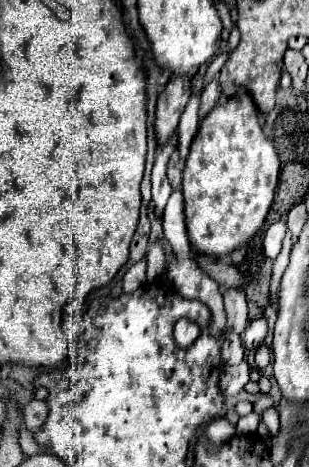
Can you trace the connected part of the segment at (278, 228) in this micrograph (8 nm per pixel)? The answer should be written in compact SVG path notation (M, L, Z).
M277 221L273 225L269 225L269 229L265 231L265 239L263 239L263 251L269 259L275 259L281 251L281 243L283 243L283 237L285 237L285 231L287 231L287 225L285 221Z

